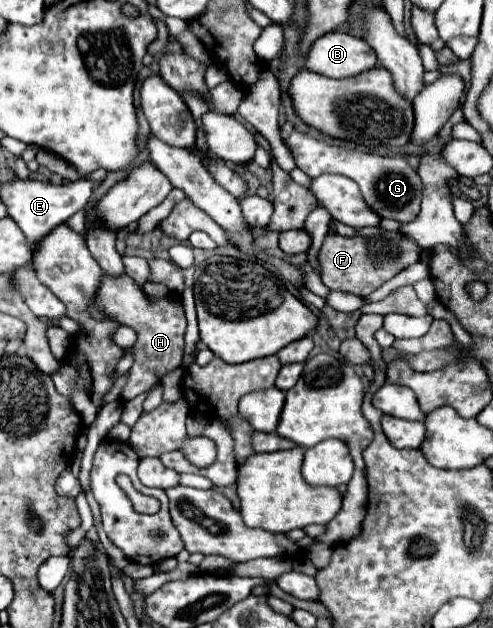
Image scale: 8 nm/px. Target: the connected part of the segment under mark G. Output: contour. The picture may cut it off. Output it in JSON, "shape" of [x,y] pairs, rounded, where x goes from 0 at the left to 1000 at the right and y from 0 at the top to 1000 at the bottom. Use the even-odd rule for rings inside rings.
{"shape":[[[594,205],[590,215],[574,228],[590,240],[598,263],[611,272],[619,275],[700,275],[708,285],[716,285],[728,295],[744,326],[773,349],[801,349],[809,355],[830,355],[850,342],[858,291],[850,285],[850,275],[830,263],[822,250],[777,250],[777,247],[757,247],[757,244],[667,231],[663,225],[635,221],[631,215],[611,212],[606,205]]]}

